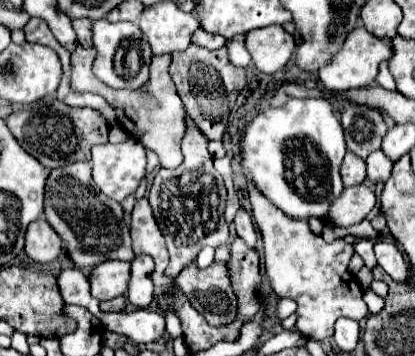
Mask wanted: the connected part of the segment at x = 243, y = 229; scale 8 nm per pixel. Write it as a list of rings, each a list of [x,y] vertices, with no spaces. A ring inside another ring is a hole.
[[[238,209],[236,217],[234,217],[234,225],[236,225],[238,237],[242,237],[250,247],[256,247],[258,235],[256,235],[256,227],[254,227],[254,223],[252,223],[250,213],[246,213],[244,209]]]

